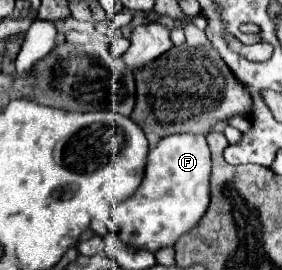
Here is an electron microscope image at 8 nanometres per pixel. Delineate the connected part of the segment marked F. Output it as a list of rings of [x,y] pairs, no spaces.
[[[172,134],[160,140],[148,154],[140,190],[126,202],[120,202],[120,206],[113,207],[112,220],[120,226],[118,238],[132,248],[148,252],[174,246],[180,236],[198,226],[208,210],[210,168],[210,148],[202,134]]]

